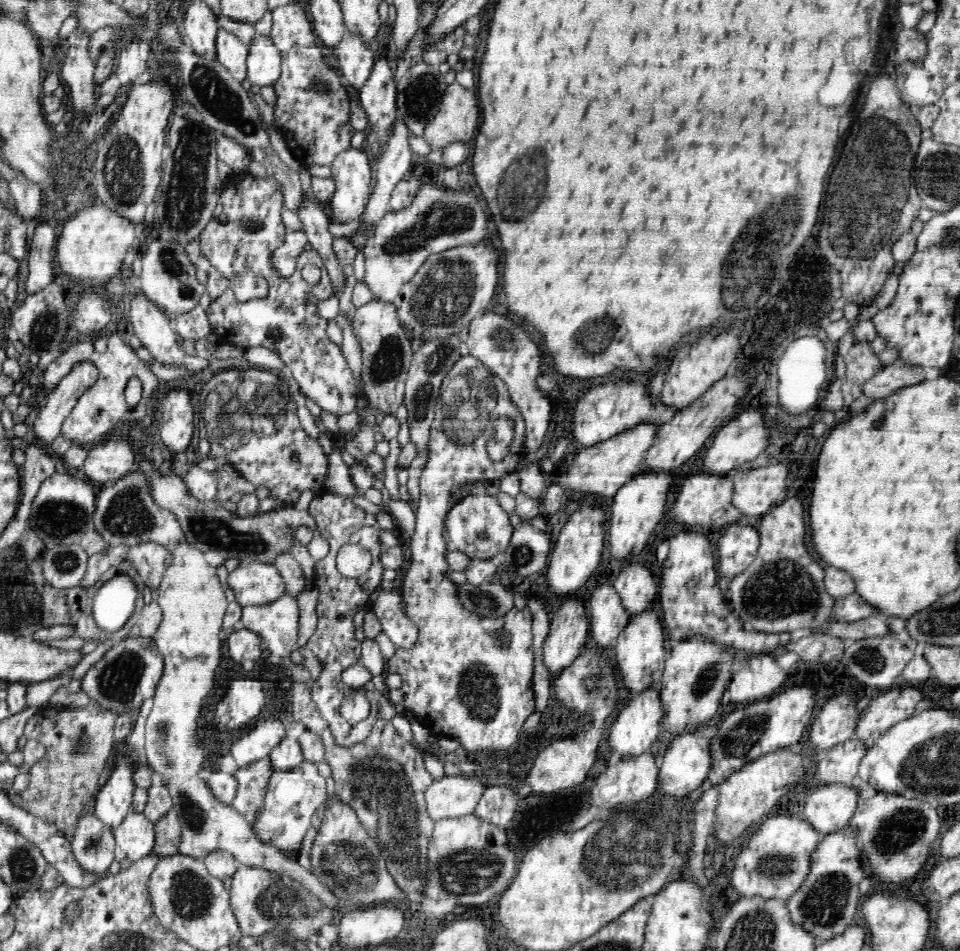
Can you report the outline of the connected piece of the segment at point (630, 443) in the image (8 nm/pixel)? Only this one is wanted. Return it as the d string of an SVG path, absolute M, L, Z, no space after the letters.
M646 421L632 427L610 438L608 441L600 441L596 445L582 449L576 455L576 460L572 462L572 466L562 465L568 469L564 474L566 478L566 488L574 490L574 492L584 492L584 494L596 494L596 496L614 496L616 491L630 480L632 476L637 476L637 467L644 462L644 456L648 452L648 448L652 446L654 438L656 438L659 425Z

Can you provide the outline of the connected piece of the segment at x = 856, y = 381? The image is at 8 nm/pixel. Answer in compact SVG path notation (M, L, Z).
M870 343L854 344L843 358L846 363L845 376L841 391L847 409L862 392L862 385L885 366L878 361L878 355L872 351Z

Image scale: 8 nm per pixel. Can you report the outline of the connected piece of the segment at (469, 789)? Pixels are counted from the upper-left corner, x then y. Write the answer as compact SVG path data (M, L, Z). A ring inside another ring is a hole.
M448 775L435 779L424 794L430 818L436 822L473 814L485 787L479 779Z

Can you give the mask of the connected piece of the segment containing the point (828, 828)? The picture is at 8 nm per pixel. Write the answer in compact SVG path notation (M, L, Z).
M833 782L820 785L806 798L806 808L800 816L821 836L838 832L849 826L856 812L858 791L852 784Z

